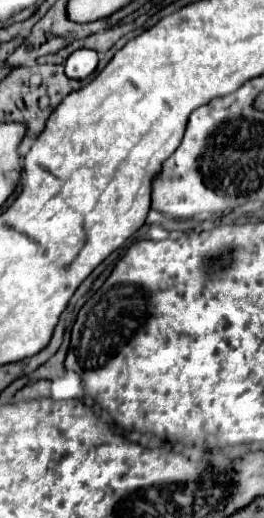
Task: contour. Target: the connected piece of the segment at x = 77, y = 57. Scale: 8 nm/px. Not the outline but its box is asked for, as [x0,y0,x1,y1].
[65,49,99,79]

